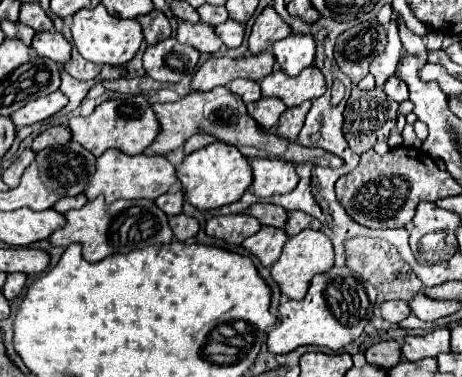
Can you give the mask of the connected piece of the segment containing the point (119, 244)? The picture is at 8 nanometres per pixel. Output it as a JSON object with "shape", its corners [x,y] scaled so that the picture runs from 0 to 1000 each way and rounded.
{"shape":[[[219,525],[188,536],[171,557],[149,557],[141,568],[145,594],[106,626],[115,653],[149,653],[158,642],[180,653],[180,684],[188,695],[214,695],[240,674],[275,674],[297,658],[331,647],[366,647],[374,615],[361,594],[361,573],[335,546],[331,531],[262,531],[249,541],[227,541]]]}

